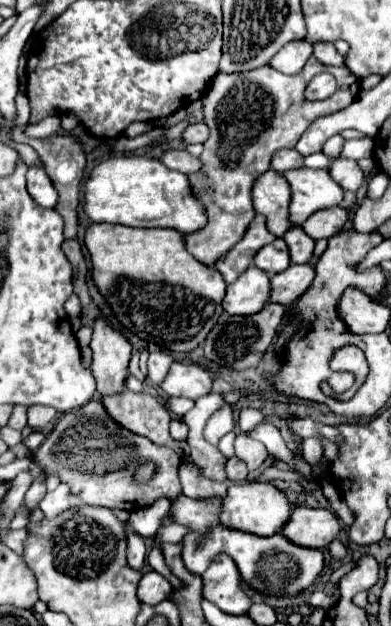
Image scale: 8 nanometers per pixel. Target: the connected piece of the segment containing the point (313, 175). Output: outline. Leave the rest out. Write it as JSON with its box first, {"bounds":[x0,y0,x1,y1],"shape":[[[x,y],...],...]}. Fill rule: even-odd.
{"bounds":[283,168,343,226],"shape":[[[299,168],[283,174],[293,190],[291,200],[291,220],[295,226],[301,226],[311,214],[323,208],[339,206],[343,200],[343,188],[333,182],[329,170],[311,170]]]}

